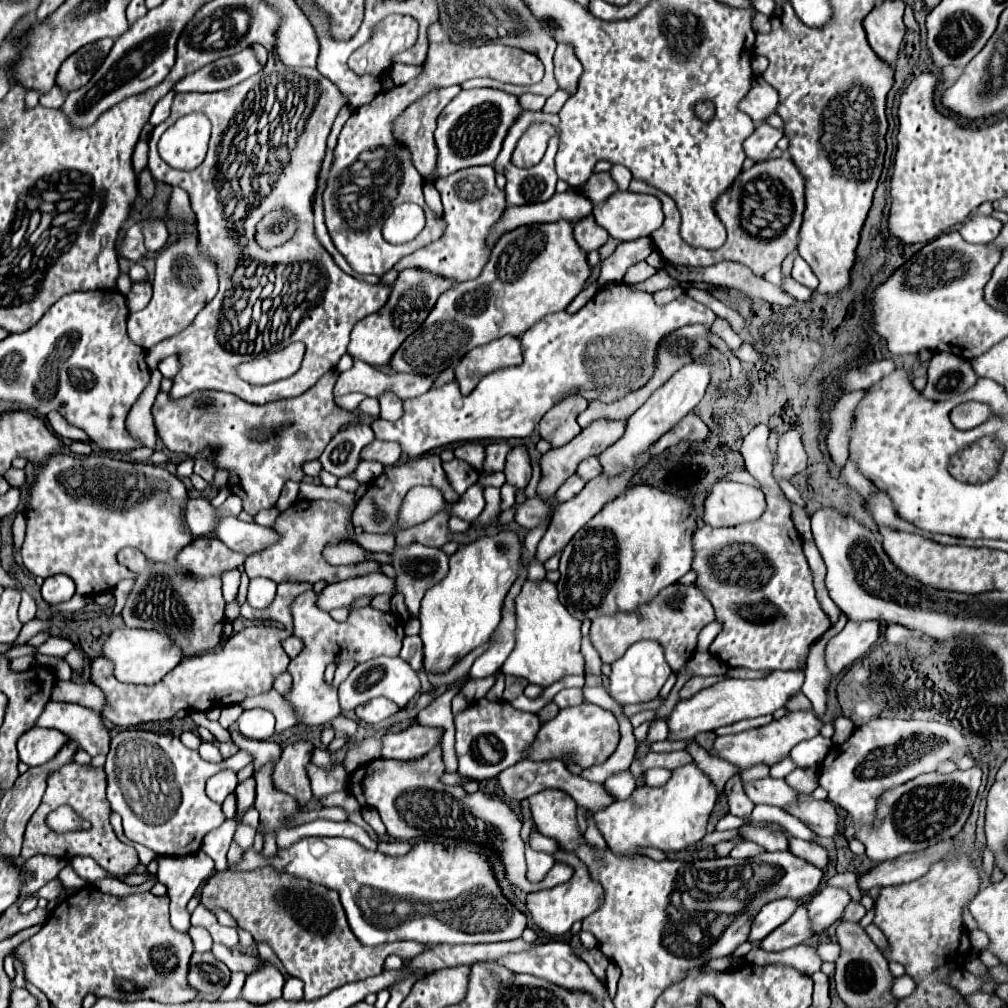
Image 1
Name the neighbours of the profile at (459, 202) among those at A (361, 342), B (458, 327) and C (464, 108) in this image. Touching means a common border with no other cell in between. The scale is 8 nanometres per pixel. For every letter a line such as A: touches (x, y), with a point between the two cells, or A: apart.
A: touches (429, 272)
B: touches (479, 273)
C: touches (463, 168)

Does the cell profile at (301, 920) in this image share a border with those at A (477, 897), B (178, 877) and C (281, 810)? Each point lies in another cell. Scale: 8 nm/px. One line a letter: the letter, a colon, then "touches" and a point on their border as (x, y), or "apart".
A: touches (339, 900)
B: touches (209, 876)
C: apart

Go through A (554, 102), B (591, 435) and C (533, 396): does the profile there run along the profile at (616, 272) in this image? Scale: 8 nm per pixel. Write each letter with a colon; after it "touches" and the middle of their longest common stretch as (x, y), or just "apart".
A: apart
B: apart
C: touches (611, 283)

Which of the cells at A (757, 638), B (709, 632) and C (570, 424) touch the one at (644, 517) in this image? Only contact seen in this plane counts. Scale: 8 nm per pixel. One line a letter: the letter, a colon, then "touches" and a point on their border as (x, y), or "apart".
A: touches (692, 545)
B: apart
C: apart

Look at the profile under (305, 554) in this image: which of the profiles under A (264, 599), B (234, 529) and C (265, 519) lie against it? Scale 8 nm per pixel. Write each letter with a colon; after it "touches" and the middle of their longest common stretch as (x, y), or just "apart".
A: touches (265, 578)
B: touches (271, 545)
C: touches (276, 518)

